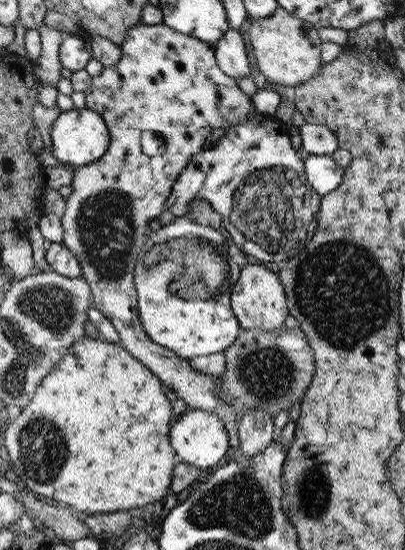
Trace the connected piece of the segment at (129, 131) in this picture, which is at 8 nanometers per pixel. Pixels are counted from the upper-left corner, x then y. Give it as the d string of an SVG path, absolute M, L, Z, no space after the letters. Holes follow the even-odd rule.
M139 23L133 26L123 42L122 54L114 66L104 67L97 76L92 76L91 85L84 91L87 98L87 109L98 112L103 116L111 132L110 148L103 155L103 159L89 166L75 168L71 195L66 198L64 214L61 218L63 226L62 244L65 244L76 256L82 266L82 275L91 285L95 307L99 308L105 317L111 320L119 334L119 339L127 352L146 364L152 372L169 389L175 391L179 399L187 403L191 409L211 411L219 416L229 429L229 446L237 448L237 415L235 408L219 396L222 387L222 375L212 377L211 374L195 370L187 358L179 356L171 348L163 347L150 338L142 326L138 313L138 291L134 283L135 264L138 261L145 242L147 221L157 217L163 211L167 197L174 191L174 184L179 173L192 159L191 155L198 154L205 148L211 131L219 128L229 128L242 123L248 114L255 110L251 98L237 86L236 79L227 75L219 65L212 45L197 39L195 36L185 35L175 31L167 24L147 25ZM143 131L159 131L165 139L165 153L163 155L143 155L141 135Z

